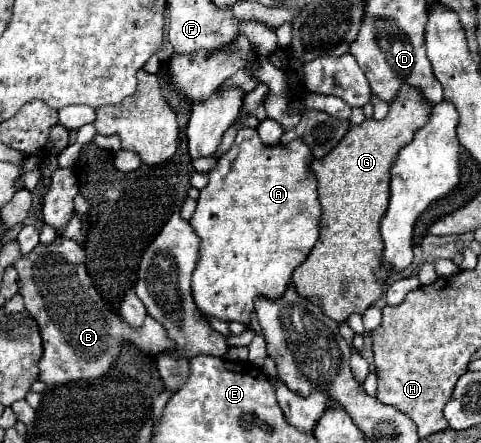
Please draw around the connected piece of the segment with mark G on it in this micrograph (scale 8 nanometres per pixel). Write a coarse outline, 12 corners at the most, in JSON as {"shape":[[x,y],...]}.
{"shape":[[409,86],[309,166],[319,242],[293,272],[335,322],[383,292],[389,170],[433,104]]}

